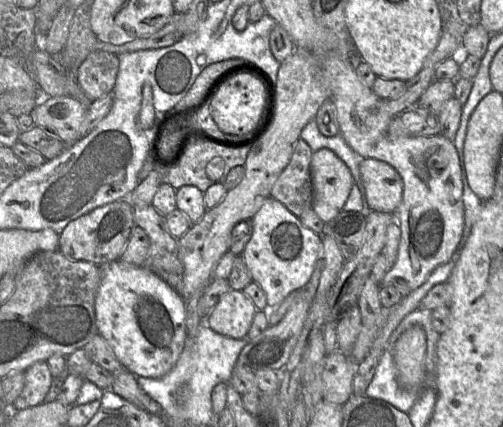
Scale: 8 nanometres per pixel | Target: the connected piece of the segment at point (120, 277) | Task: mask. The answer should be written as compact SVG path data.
M120 260L98 266L101 270L101 280L95 297L98 333L125 369L135 376L165 376L177 363L186 343L185 300L144 266L133 266Z

